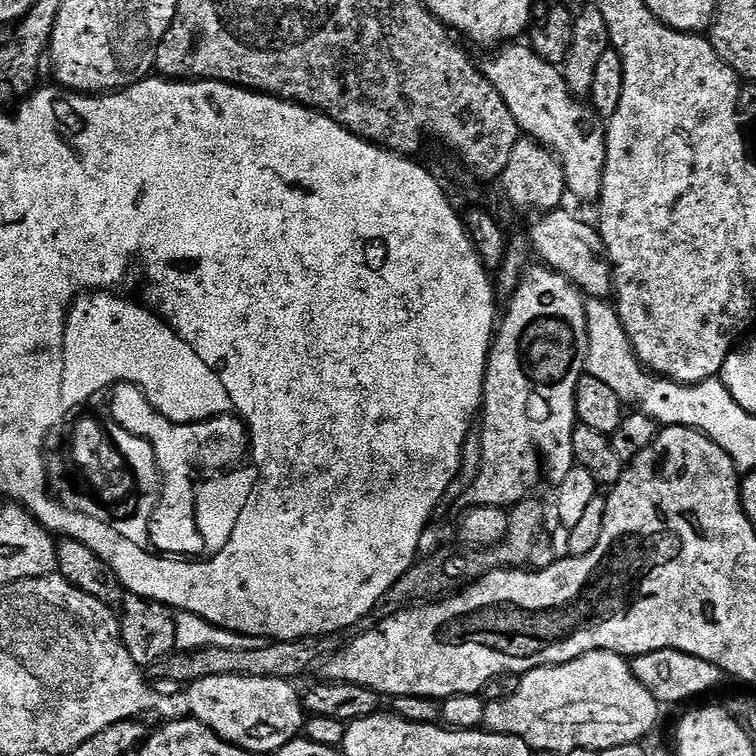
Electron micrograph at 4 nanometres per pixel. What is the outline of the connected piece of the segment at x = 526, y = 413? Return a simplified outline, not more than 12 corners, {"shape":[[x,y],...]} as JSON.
{"shape":[[529,267],[484,371],[469,505],[576,464],[585,295]]}

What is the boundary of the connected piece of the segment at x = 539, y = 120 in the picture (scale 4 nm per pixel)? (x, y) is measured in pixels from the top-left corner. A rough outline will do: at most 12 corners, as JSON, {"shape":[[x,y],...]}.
{"shape":[[508,42],[482,71],[521,133],[599,201],[605,125],[557,65]]}

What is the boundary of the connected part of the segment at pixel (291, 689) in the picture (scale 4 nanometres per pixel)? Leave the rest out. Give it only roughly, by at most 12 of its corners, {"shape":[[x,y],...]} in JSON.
{"shape":[[278,678],[187,685],[191,719],[227,744],[279,753],[301,735],[297,685]]}

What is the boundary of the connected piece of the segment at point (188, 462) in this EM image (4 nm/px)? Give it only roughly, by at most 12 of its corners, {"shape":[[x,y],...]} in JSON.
{"shape":[[120,384],[111,419],[150,442],[168,504],[152,540],[196,552],[194,468],[225,467],[245,447],[234,420],[178,424],[147,391]]}

